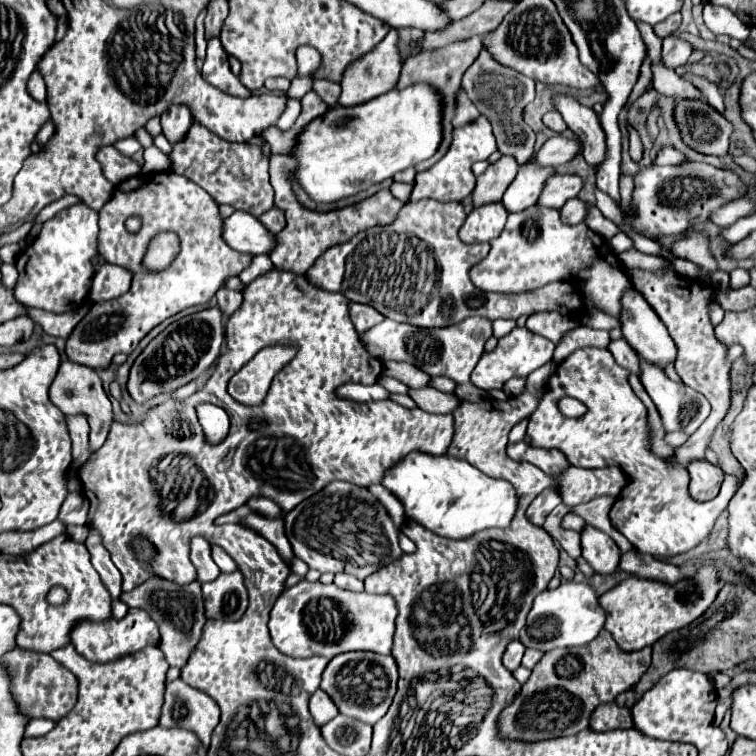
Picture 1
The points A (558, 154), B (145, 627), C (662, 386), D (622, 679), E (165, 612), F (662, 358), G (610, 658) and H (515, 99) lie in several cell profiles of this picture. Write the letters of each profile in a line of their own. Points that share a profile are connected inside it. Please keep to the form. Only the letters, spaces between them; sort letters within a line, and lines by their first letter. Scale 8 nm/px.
A
B
C
D G
E
F
H

